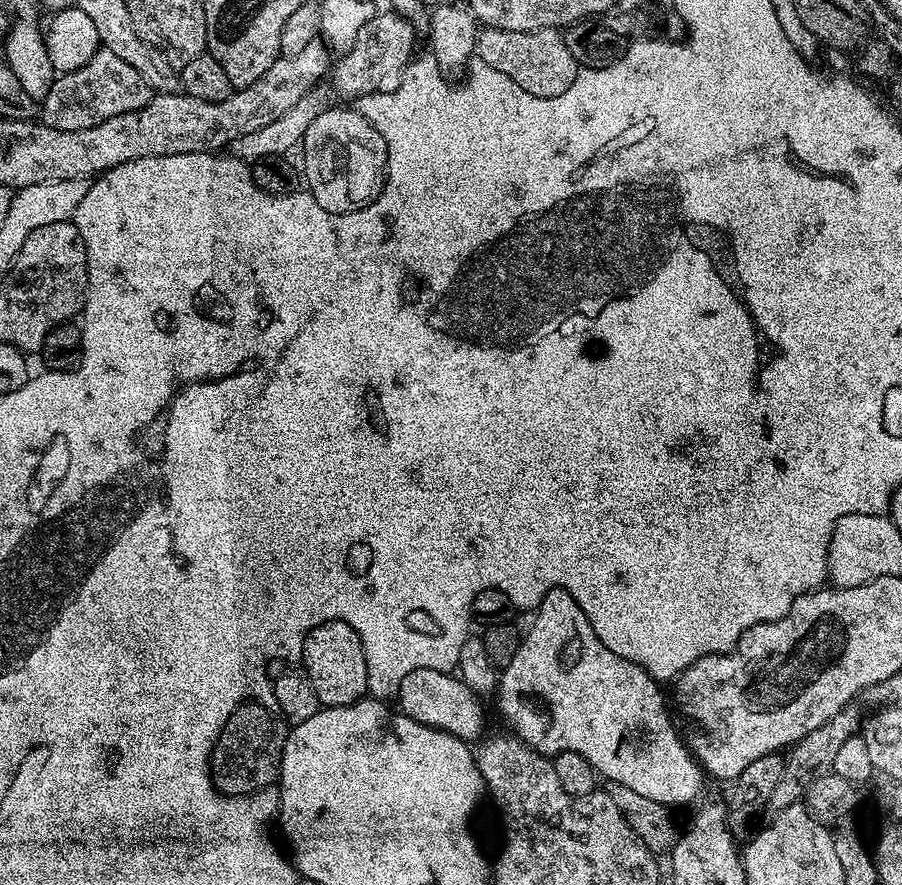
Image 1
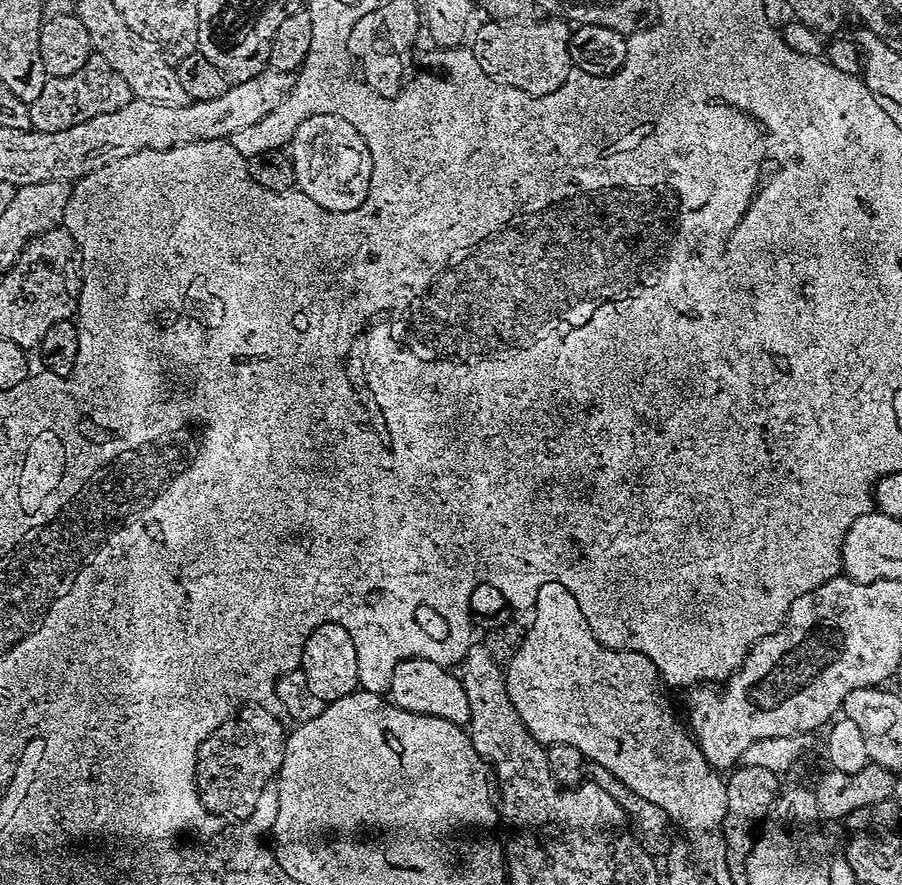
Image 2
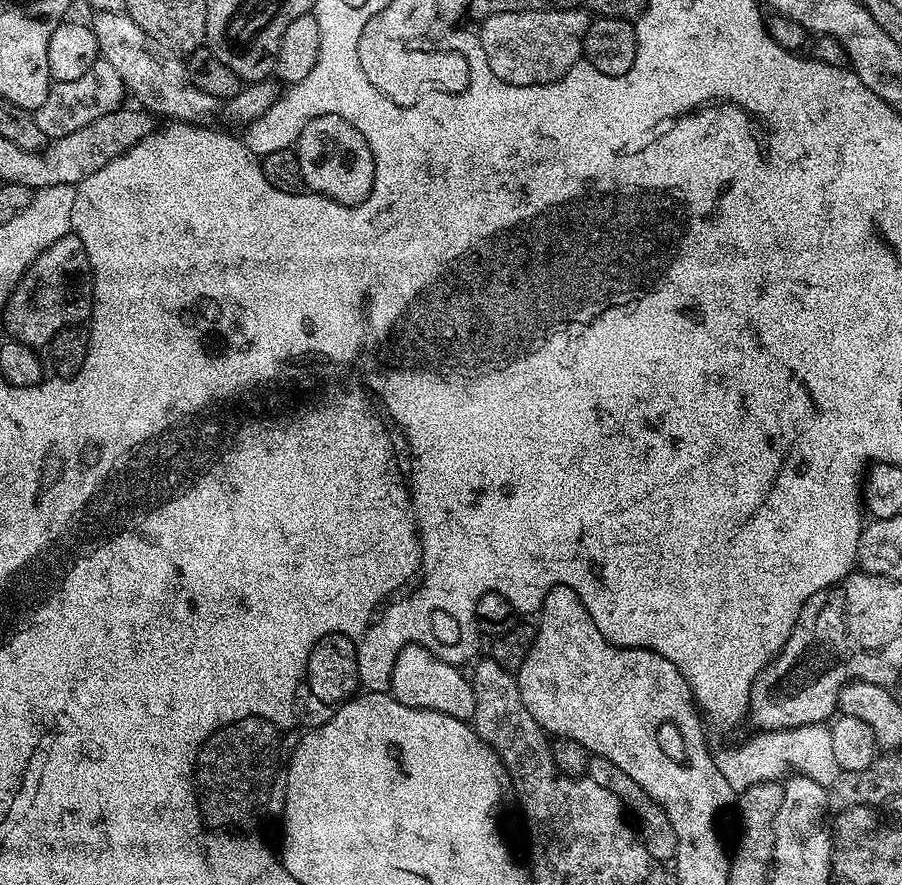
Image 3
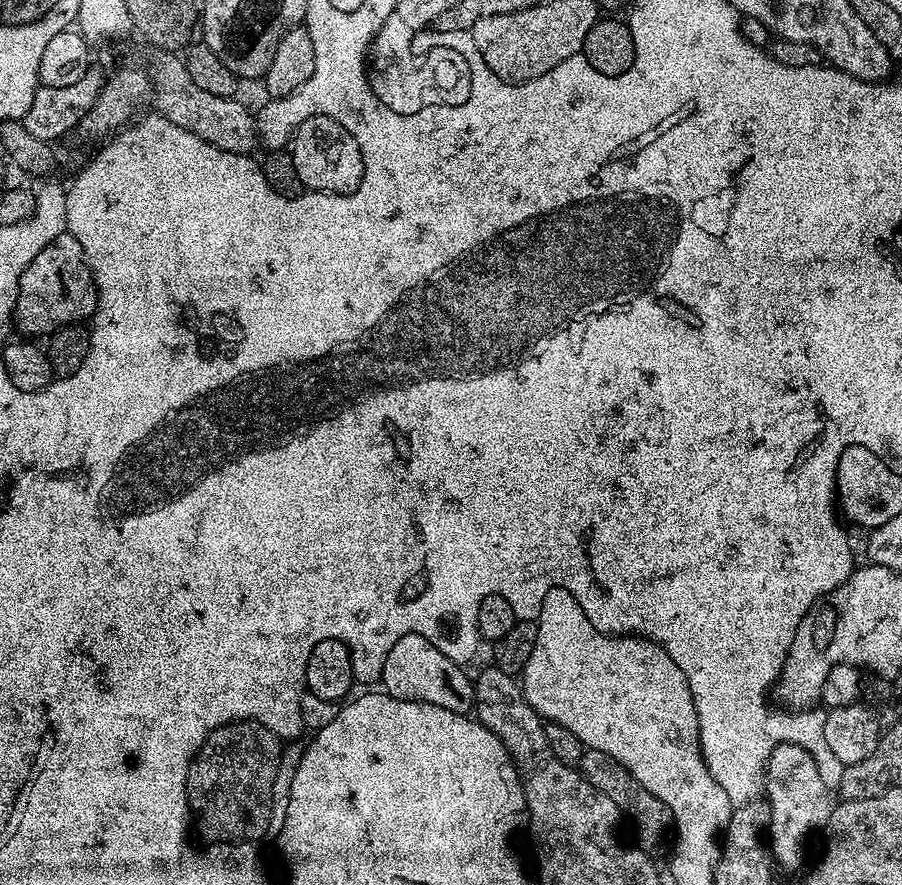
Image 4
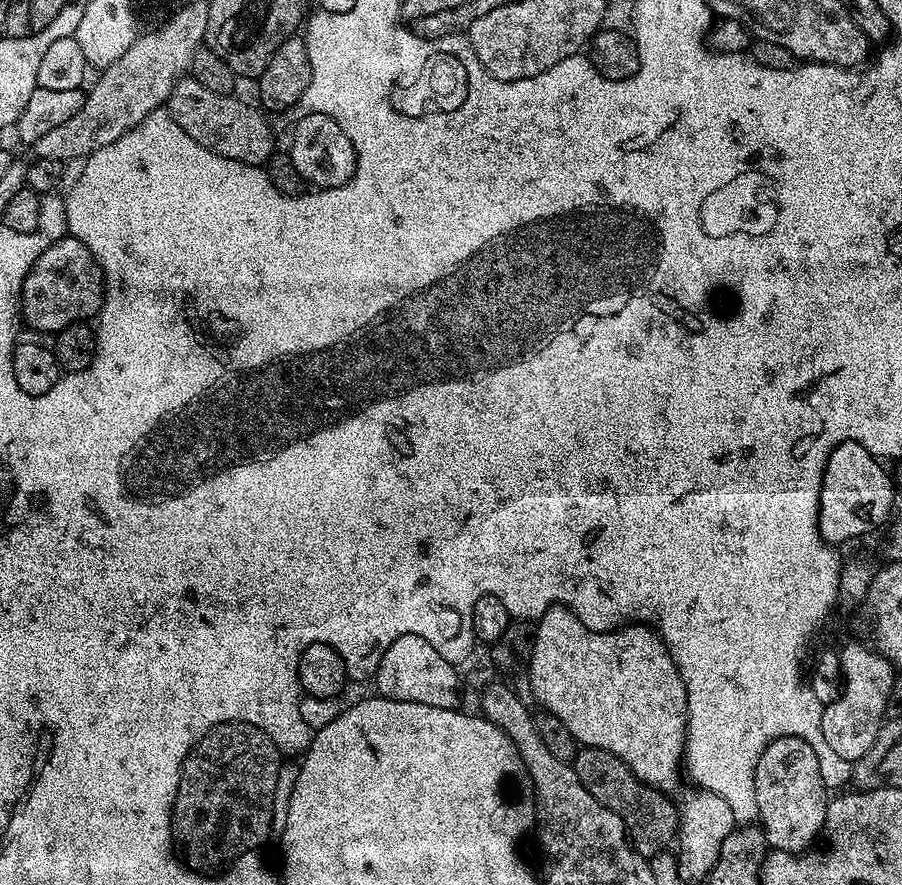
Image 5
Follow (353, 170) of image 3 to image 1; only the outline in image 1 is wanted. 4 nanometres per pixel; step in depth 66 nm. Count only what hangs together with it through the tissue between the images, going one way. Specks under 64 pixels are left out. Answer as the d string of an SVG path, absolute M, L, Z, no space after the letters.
M325 107L306 130L303 148L302 176L318 206L331 212L353 212L365 208L380 193L388 161L388 143L355 107Z

